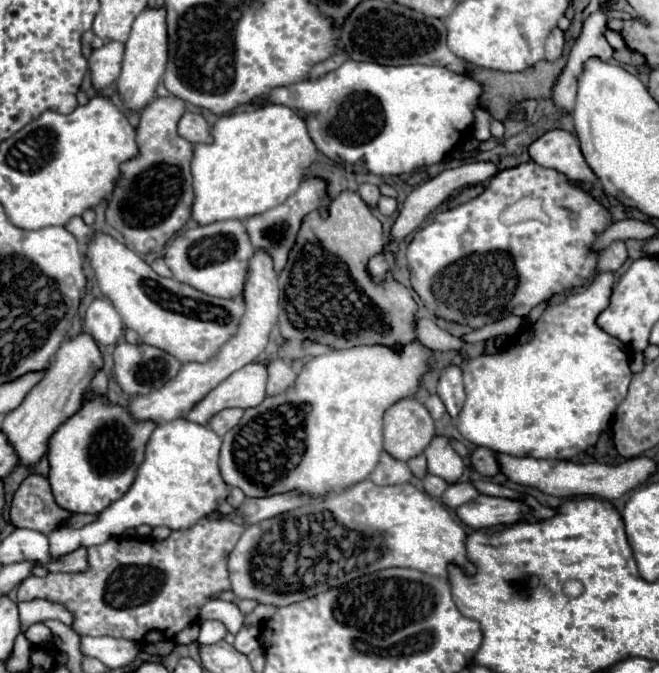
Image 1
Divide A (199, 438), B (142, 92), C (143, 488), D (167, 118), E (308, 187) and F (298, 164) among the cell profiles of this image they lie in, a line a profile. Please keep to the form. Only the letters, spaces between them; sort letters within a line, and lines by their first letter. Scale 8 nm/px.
A C
B
D
E
F

